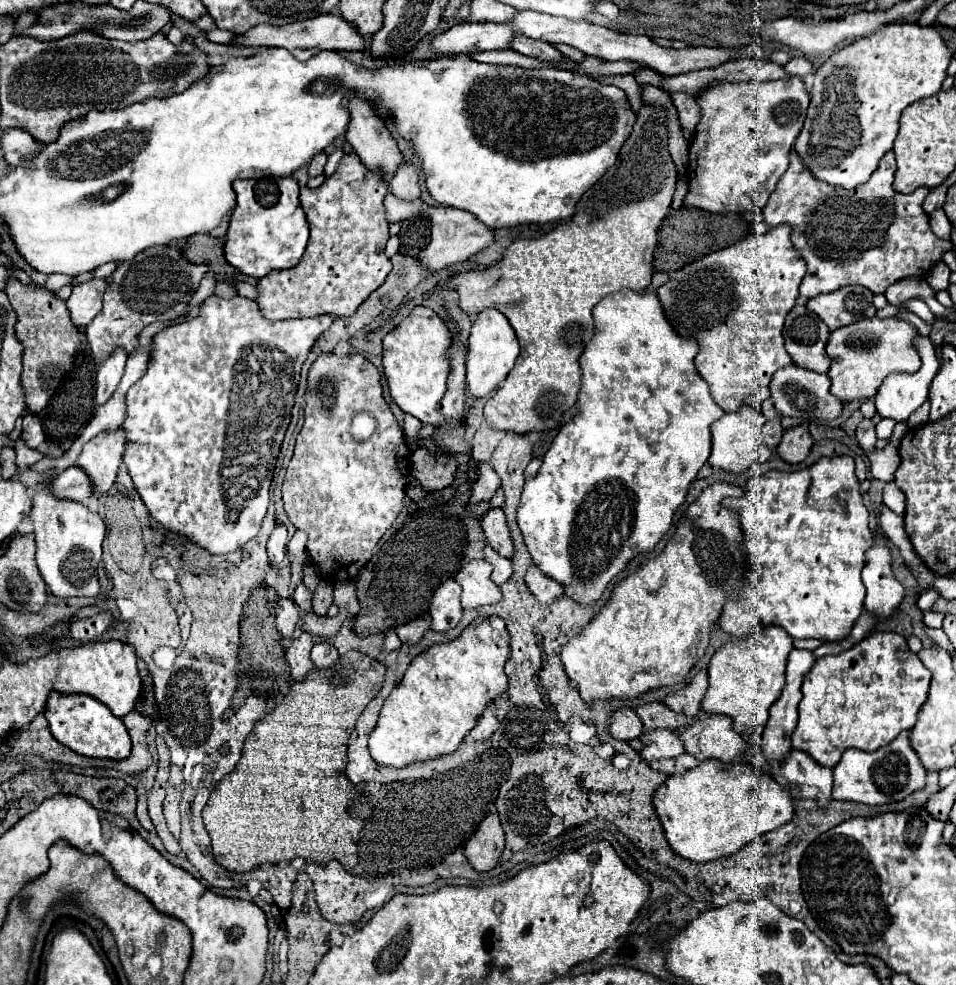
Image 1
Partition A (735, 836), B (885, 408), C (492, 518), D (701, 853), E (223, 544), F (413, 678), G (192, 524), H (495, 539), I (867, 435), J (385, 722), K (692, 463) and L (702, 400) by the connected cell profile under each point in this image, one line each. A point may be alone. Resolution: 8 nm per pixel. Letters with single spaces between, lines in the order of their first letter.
A D
B
C H
E G
F J
I
K L

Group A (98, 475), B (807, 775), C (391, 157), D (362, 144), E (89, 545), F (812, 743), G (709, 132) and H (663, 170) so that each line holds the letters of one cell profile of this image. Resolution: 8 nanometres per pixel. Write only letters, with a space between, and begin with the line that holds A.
A
B
C D
E
F
G
H

